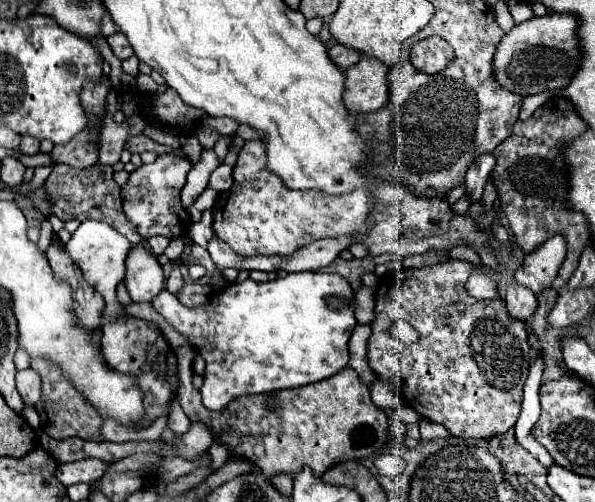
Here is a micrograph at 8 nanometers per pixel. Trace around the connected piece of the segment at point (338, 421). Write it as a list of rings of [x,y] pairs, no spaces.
[[[179,347],[179,393],[177,399],[191,421],[203,421],[215,441],[227,443],[229,453],[247,457],[263,475],[275,473],[299,473],[305,465],[321,475],[327,467],[339,461],[365,459],[383,449],[389,441],[389,417],[371,401],[369,385],[359,379],[355,369],[345,367],[337,375],[311,383],[307,387],[249,395],[231,401],[223,411],[209,411],[201,403],[199,389],[193,387],[191,363],[195,357],[193,347]]]

